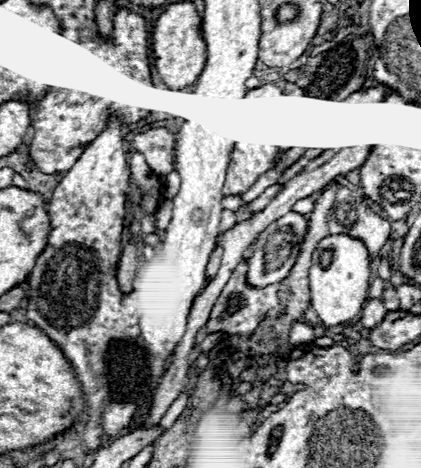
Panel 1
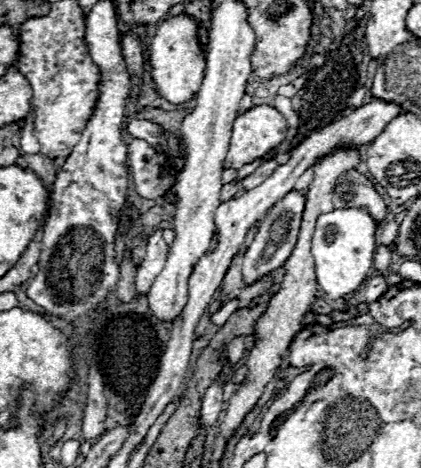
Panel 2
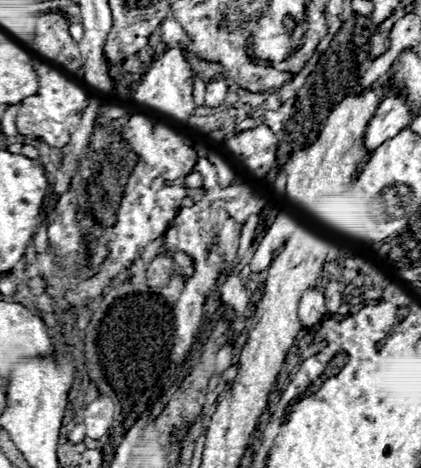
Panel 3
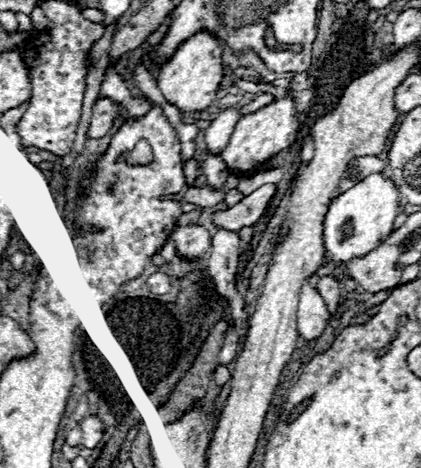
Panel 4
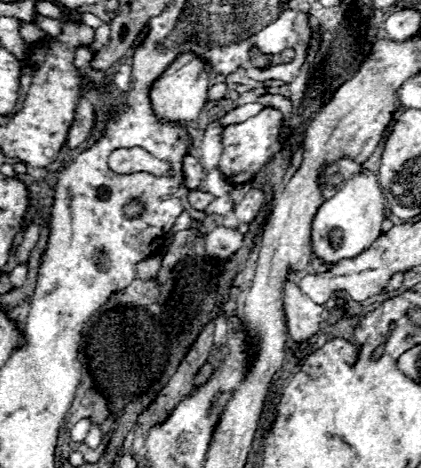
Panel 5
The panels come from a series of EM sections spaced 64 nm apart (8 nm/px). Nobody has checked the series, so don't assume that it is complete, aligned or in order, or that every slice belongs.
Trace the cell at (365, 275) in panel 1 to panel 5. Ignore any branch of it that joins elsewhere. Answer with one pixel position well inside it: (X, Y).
(351, 221)

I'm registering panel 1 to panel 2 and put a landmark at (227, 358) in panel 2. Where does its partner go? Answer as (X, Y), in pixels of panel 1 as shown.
(224, 373)

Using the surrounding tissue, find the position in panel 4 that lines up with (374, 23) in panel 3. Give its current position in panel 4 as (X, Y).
(380, 17)

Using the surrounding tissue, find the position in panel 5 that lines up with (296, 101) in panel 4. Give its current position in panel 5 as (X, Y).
(285, 108)

